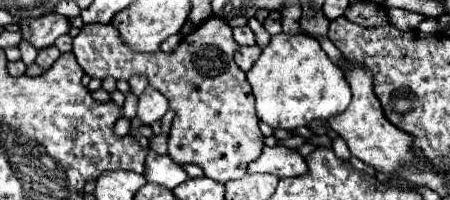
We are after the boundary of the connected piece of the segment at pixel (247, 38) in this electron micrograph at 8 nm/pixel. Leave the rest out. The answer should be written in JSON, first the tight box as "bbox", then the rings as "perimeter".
{"bbox":[233,25,255,45],"perimeter":[[[249,25],[243,27],[235,27],[233,29],[233,37],[239,45],[255,45],[255,33],[249,29]]]}

